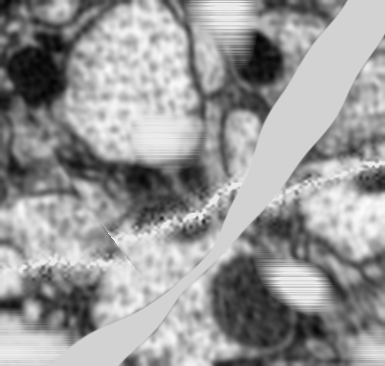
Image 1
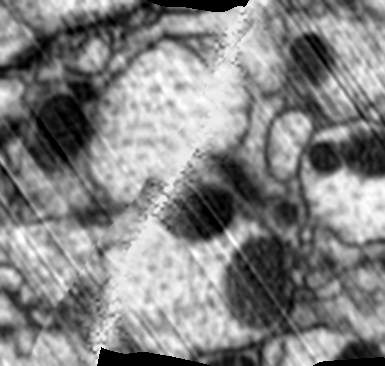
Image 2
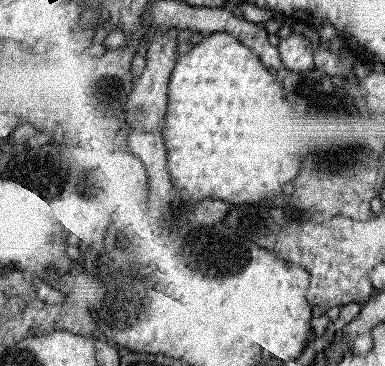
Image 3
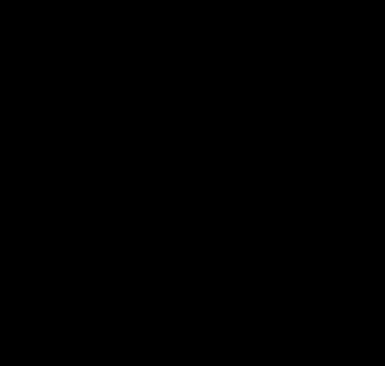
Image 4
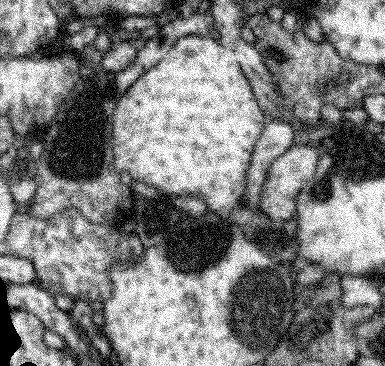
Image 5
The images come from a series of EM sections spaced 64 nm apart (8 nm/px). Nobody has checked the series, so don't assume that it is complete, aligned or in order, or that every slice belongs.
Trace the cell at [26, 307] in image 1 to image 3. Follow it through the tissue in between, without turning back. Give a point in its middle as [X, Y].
[362, 344]

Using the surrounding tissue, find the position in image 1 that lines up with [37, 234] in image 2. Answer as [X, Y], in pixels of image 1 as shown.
[38, 209]

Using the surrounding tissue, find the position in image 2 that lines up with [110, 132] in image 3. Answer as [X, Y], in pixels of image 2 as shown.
[302, 90]

